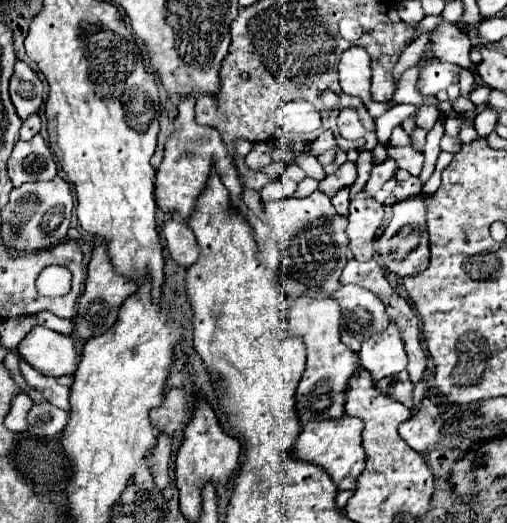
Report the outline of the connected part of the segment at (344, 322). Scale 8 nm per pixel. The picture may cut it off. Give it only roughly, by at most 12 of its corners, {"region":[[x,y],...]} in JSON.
{"region":[[360,286],[332,298],[340,340],[354,352],[390,322],[382,300]]}

